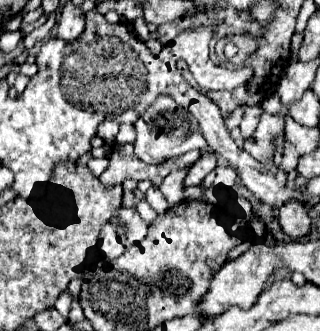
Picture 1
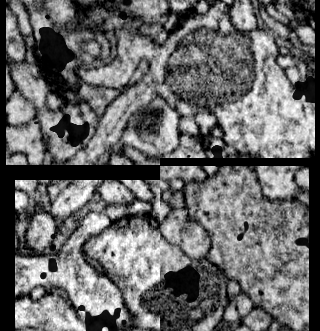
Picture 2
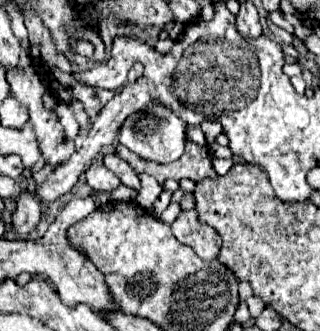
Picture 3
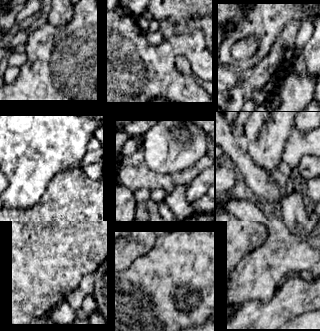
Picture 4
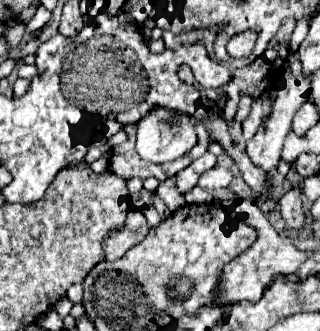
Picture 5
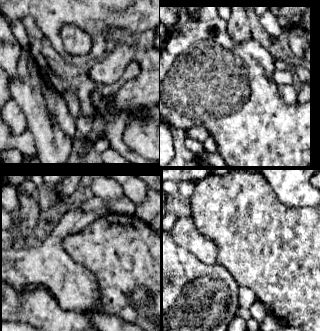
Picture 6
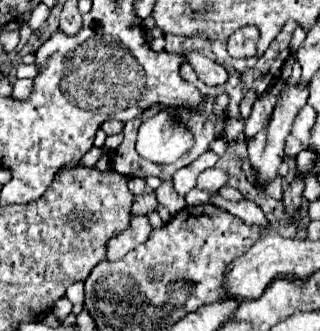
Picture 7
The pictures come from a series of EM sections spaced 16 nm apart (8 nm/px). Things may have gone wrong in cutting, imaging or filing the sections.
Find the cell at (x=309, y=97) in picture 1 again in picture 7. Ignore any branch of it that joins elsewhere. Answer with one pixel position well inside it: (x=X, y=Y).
(x=303, y=125)

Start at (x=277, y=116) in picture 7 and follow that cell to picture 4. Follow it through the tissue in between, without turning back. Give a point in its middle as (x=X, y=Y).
(x=267, y=150)

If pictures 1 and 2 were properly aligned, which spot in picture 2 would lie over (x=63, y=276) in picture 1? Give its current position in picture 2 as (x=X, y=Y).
(x=244, y=276)

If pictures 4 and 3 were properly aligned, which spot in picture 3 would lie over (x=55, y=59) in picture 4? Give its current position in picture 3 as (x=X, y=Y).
(x=254, y=70)

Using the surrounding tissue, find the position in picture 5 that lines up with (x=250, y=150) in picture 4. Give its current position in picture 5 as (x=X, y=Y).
(x=248, y=149)

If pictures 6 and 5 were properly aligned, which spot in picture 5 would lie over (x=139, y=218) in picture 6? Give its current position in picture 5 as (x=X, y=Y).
(x=181, y=208)

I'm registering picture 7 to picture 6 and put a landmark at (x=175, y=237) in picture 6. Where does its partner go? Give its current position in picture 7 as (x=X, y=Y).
(x=146, y=233)

